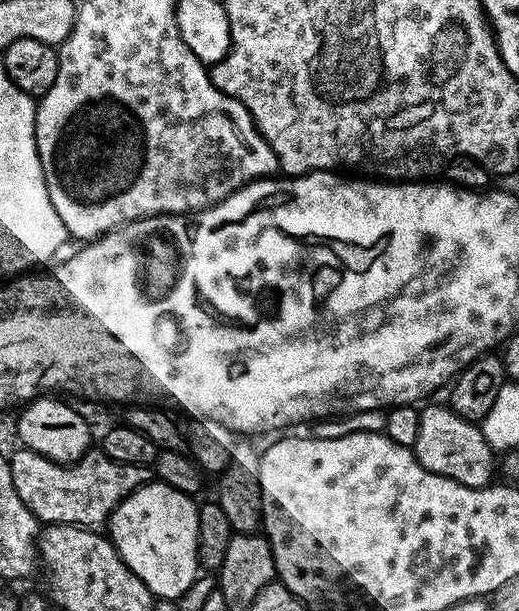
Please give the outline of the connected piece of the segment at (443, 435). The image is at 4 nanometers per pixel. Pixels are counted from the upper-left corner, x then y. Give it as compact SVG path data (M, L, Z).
M449 406L426 407L419 410L420 437L412 448L414 456L428 469L437 475L448 477L460 485L469 487L491 486L490 479L496 475L496 455L488 445L481 426L478 423L470 423L464 417L460 417Z

